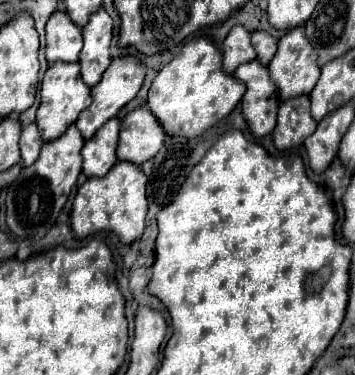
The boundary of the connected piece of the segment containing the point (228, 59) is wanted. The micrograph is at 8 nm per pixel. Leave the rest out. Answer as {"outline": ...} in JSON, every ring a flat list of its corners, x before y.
{"outline":[[235,26,223,42,223,70,233,74,237,66,247,64,249,60,257,58,251,46,251,32,243,26]]}

